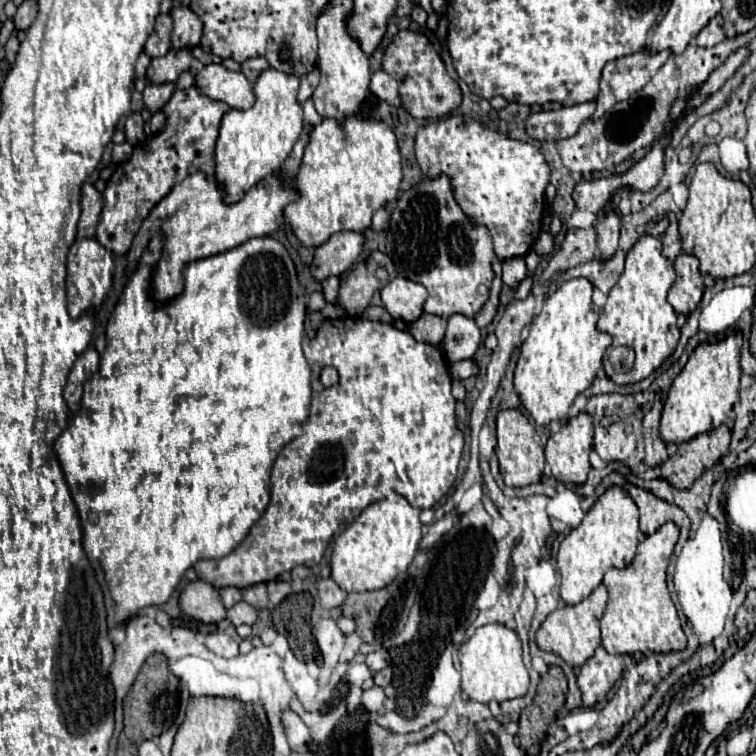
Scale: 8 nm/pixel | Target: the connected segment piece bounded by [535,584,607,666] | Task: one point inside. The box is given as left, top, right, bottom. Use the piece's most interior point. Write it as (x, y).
(572, 632)

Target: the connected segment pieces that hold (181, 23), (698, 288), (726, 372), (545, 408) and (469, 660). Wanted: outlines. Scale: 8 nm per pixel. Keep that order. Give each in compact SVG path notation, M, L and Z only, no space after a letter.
M181 6L171 10L171 18L173 18L173 34L171 34L173 48L175 50L197 48L203 36L203 22L199 20L199 16L193 14L189 8Z
M679 254L675 260L677 280L669 290L669 304L677 314L689 316L701 302L703 296L703 276L699 274L699 260L689 254Z
M739 332L727 336L715 344L701 344L689 356L689 362L681 370L681 374L673 380L667 402L661 414L661 440L669 444L687 442L687 438L695 438L695 434L703 434L707 430L715 430L727 420L735 400L739 398L739 354L741 354L743 338Z
M587 278L563 282L547 296L543 310L533 318L529 338L523 342L517 358L515 390L535 424L563 424L575 398L593 384L603 354L611 346L611 336L597 330L597 318L599 310L593 304L593 286Z
M487 624L475 630L475 634L459 648L461 660L461 688L467 698L489 704L521 698L529 690L529 674L521 660L521 640L503 624Z

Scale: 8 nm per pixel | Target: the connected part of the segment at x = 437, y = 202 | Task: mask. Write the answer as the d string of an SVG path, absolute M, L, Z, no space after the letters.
M447 176L423 180L399 196L387 232L387 254L401 276L427 288L427 314L445 320L451 314L475 318L489 300L493 282L491 260L495 256L491 236L487 228L471 226L453 198Z

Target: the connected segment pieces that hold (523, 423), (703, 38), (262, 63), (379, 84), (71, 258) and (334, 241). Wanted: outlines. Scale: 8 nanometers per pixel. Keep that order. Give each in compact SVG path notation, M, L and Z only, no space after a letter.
M501 410L497 414L497 450L499 458L499 470L503 476L503 482L511 488L515 486L527 486L533 482L539 482L543 468L545 468L545 454L543 444L535 432L535 428L529 424L529 420L519 410Z
M717 14L699 34L697 34L697 38L695 38L695 42L697 42L697 46L715 46L715 44L719 44L723 38L725 38L725 34L723 34L723 30L721 30L721 24L723 24L723 20L721 20L721 16Z
M249 58L249 60L245 60L243 64L241 64L241 72L251 80L251 82L255 82L257 78L259 78L259 74L263 72L263 70L267 70L269 68L269 62L265 60L265 58Z
M379 70L371 76L371 92L381 98L383 102L391 104L391 106L401 106L401 98L399 98L399 84L395 82L395 78L391 78L387 72Z
M77 238L67 256L67 308L71 318L77 318L85 310L95 310L103 304L113 278L113 258L95 238Z
M337 232L325 244L315 250L311 276L315 282L323 282L329 276L343 274L359 256L363 248L363 234Z

